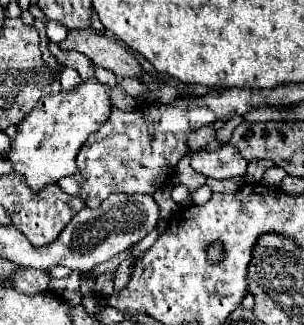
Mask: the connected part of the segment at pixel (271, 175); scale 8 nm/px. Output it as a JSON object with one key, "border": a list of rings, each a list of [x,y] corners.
{"border":[[[273,166],[273,168],[265,170],[261,184],[269,186],[269,188],[279,188],[279,184],[281,184],[281,180],[283,180],[283,178],[285,178],[285,172],[281,172],[281,168]]]}

